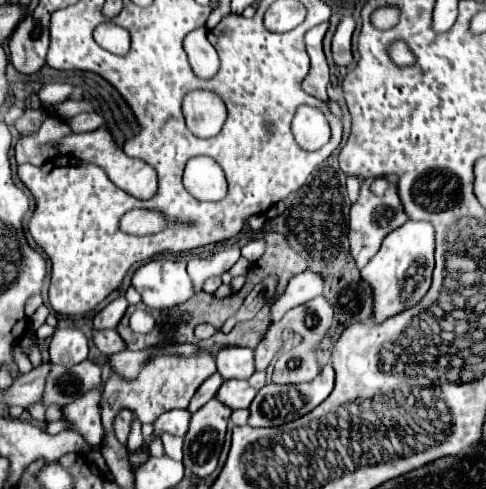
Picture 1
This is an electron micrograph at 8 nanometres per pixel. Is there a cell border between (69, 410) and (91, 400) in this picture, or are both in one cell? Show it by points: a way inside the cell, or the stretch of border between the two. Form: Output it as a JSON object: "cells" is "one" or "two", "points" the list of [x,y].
{"cells":"one","points":[[81,407]]}

